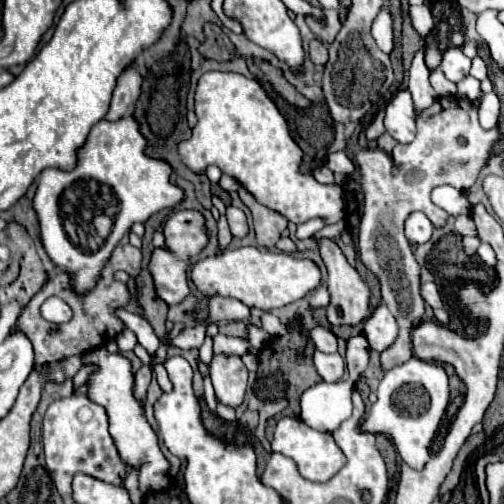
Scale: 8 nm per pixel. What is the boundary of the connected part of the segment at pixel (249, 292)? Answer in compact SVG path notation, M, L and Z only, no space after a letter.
M239 247L225 249L221 255L213 255L197 261L191 267L191 281L199 289L205 299L215 295L239 299L247 307L255 307L261 311L271 311L283 307L291 301L301 299L307 291L315 289L321 281L321 273L317 265L309 259L295 259L287 253L261 251L257 247Z

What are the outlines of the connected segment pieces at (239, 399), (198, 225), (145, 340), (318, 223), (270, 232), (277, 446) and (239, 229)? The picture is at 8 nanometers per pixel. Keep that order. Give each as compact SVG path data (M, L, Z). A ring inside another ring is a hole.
M229 355L213 357L209 375L215 387L217 401L231 409L237 409L243 403L247 387L247 369L241 357L229 357Z
M183 209L175 211L169 215L169 219L163 225L163 235L165 235L165 247L157 247L151 253L149 259L149 273L155 283L155 293L161 301L167 305L179 305L187 295L189 295L189 283L187 283L187 269L193 257L197 257L205 245L209 243L209 231L207 231L207 221L205 217L195 211L195 209Z
M117 307L113 313L117 315L117 319L119 319L119 321L123 321L125 329L129 329L129 331L133 331L133 333L137 335L139 345L143 345L143 347L147 349L147 353L149 353L149 355L153 355L153 353L157 351L157 347L159 347L159 339L155 337L155 333L153 333L151 325L149 325L143 317L133 315L133 313L129 313L129 311L121 309L121 307Z
M317 217L317 219L311 219L307 223L301 223L297 227L297 237L299 239L307 239L307 237L313 237L317 231L321 231L325 227L325 219L323 217Z
M239 189L239 197L241 201L249 207L251 211L251 217L253 217L253 231L255 231L255 237L257 237L257 243L261 247L267 247L267 249L273 249L281 237L281 233L285 231L287 227L287 219L281 217L277 211L261 205L247 189Z
M293 417L279 419L279 423L275 427L273 441L271 441L271 449L293 459L297 463L299 473L305 479L317 481L317 483L329 481L345 465L345 455L341 453L341 449L333 441L331 433L321 433L321 431L309 429L309 425L305 425L301 419L293 419Z
M229 205L227 207L227 221L229 221L229 227L231 227L231 233L235 237L245 237L247 235L247 219L243 215L241 209Z

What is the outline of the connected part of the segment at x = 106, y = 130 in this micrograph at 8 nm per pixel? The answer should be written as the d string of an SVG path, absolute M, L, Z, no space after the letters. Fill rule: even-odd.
M133 115L121 117L117 121L103 119L91 129L87 143L83 145L79 153L79 163L73 171L69 171L67 175L49 175L49 169L43 169L39 175L33 209L37 213L39 235L41 235L43 247L55 265L65 267L69 273L73 273L71 285L81 293L95 285L101 267L105 265L111 251L121 241L121 237L131 229L133 223L147 221L151 213L165 209L165 207L175 207L183 199L183 191L169 181L171 165L163 159L145 155L145 149L147 149L147 141L139 133L139 123ZM97 213L105 213L113 219L113 229L101 245L97 245L97 241L91 235L91 219Z

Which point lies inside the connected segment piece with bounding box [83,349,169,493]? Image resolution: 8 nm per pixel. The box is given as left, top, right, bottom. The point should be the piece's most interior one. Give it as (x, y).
(111, 385)

